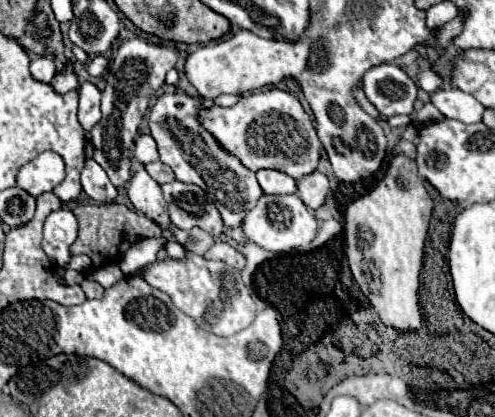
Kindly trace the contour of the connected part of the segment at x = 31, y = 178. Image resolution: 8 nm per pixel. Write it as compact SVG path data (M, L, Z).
M44 151L42 155L28 161L20 169L16 181L20 189L38 197L46 191L52 191L56 185L64 181L64 161L60 155L52 151Z

